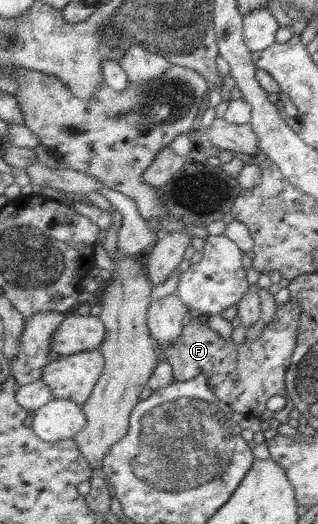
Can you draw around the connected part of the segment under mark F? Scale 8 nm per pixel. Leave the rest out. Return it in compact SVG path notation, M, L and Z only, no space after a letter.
M291 298L276 309L273 321L264 327L262 335L258 339L254 341L246 339L244 344L234 343L231 338L223 339L218 333L210 329L208 324L199 323L196 319L188 319L181 330L180 336L165 349L158 349L157 355L160 360L164 360L170 364L175 381L190 380L191 378L204 375L207 378L210 390L216 395L216 398L226 403L238 417L253 417L262 422L268 422L268 420L274 418L280 423L287 423L290 412L295 408L293 401L288 400L285 408L280 410L280 412L268 410L266 402L268 402L271 396L286 396L285 372L290 366L297 336L299 336L297 328L300 311L300 305Z

